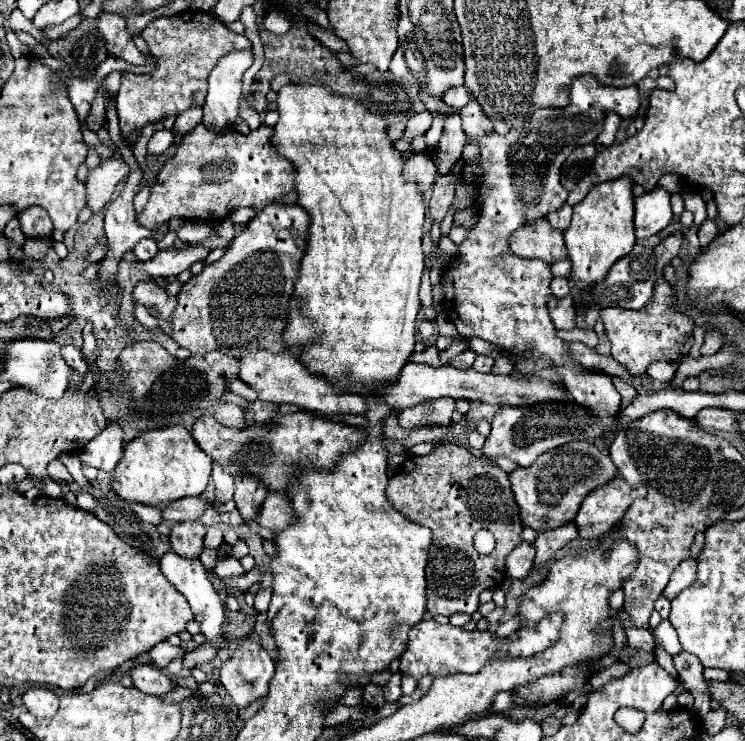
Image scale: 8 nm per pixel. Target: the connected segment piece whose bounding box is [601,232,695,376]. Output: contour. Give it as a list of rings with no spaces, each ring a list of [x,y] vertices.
[[[675,232],[669,238],[665,238],[659,246],[655,246],[655,260],[657,260],[657,280],[655,280],[655,290],[653,298],[645,308],[641,310],[623,310],[617,306],[609,306],[601,310],[601,320],[605,324],[605,334],[611,342],[611,356],[625,366],[633,376],[643,376],[647,366],[659,360],[665,362],[675,362],[683,356],[681,348],[693,338],[693,320],[687,314],[681,314],[673,304],[675,304],[675,294],[667,280],[663,278],[665,266],[679,254],[683,244],[683,234]]]

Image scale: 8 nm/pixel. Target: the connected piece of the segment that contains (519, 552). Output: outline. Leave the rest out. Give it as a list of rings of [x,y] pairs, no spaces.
[[[523,542],[521,546],[517,546],[515,552],[511,552],[507,556],[507,576],[509,578],[525,578],[529,574],[529,570],[533,568],[533,560],[535,560],[533,544]]]

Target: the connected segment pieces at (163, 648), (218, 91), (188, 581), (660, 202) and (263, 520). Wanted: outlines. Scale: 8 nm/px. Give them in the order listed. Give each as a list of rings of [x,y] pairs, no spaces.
[[[168,641],[157,644],[149,654],[151,654],[151,660],[157,668],[167,668],[167,664],[175,658],[175,656],[184,658],[187,655],[187,651],[181,647],[174,647],[169,644]]]
[[[233,50],[219,60],[209,74],[209,90],[205,98],[205,126],[225,130],[235,124],[241,96],[241,78],[253,64],[249,50]]]
[[[169,550],[161,560],[159,560],[161,572],[165,574],[165,578],[187,598],[187,602],[191,604],[191,610],[198,622],[201,622],[201,633],[207,636],[207,640],[219,640],[219,644],[223,646],[223,638],[221,638],[221,624],[223,624],[223,616],[225,610],[217,598],[215,588],[211,586],[211,582],[207,580],[207,570],[201,564],[201,560],[185,560],[183,556],[177,556],[177,552]]]
[[[655,188],[653,192],[635,200],[635,236],[637,240],[659,234],[671,220],[669,192]]]
[[[269,490],[265,502],[261,504],[261,512],[257,514],[257,522],[269,530],[281,530],[289,526],[291,518],[293,510],[289,506],[289,500],[281,492]]]

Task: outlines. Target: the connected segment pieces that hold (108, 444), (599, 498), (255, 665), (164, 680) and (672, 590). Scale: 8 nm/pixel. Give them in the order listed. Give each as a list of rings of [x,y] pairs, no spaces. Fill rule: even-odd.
[[[107,422],[107,428],[95,436],[79,454],[83,464],[113,472],[123,456],[123,426],[121,422]]]
[[[623,476],[609,480],[609,484],[603,484],[601,488],[595,488],[595,492],[589,492],[589,496],[585,496],[575,516],[579,536],[587,540],[599,540],[601,534],[621,522],[633,500],[645,494],[647,488],[633,488]]]
[[[245,638],[235,654],[223,662],[219,678],[231,700],[239,708],[245,708],[249,702],[267,694],[273,672],[275,664],[269,652],[259,642]]]
[[[137,664],[131,670],[131,678],[133,678],[133,684],[143,694],[153,694],[153,696],[163,696],[171,692],[175,686],[167,674],[163,674],[161,670],[157,670],[151,664]]]
[[[687,558],[683,564],[677,566],[677,570],[671,574],[669,584],[663,590],[663,596],[667,600],[675,600],[685,588],[693,586],[697,582],[697,560]]]

